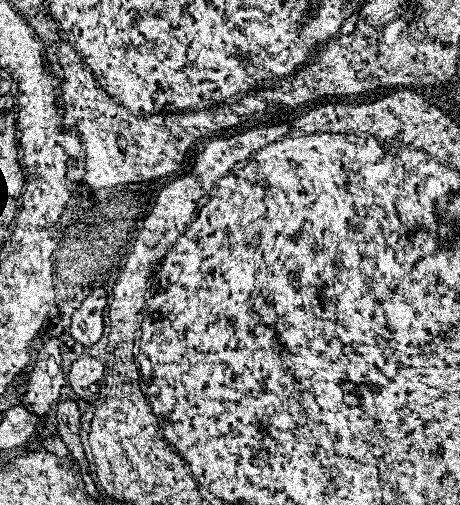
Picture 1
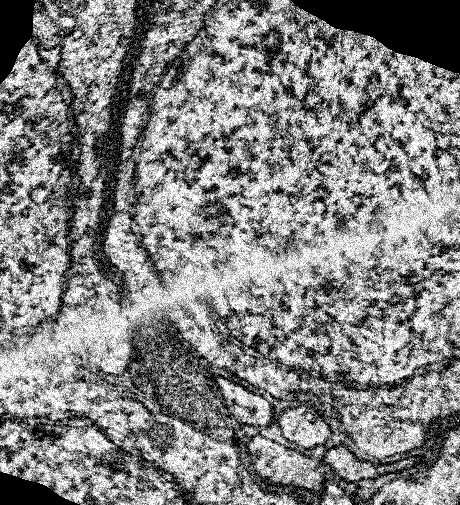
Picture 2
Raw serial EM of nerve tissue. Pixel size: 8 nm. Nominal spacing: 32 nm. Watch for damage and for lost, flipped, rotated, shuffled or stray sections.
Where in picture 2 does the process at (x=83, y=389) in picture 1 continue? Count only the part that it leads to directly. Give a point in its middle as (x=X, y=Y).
(x=308, y=428)

